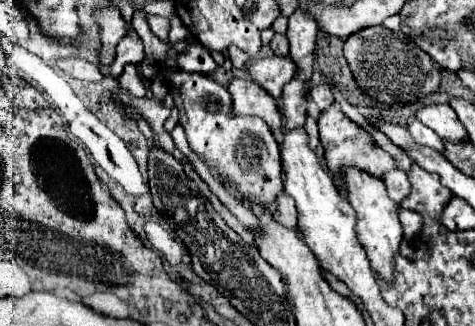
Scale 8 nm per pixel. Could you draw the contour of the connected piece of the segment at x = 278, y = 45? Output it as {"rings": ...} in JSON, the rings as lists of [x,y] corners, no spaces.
{"rings":[[[274,34],[272,42],[270,42],[270,48],[276,56],[286,56],[288,54],[288,40],[284,34]]]}

